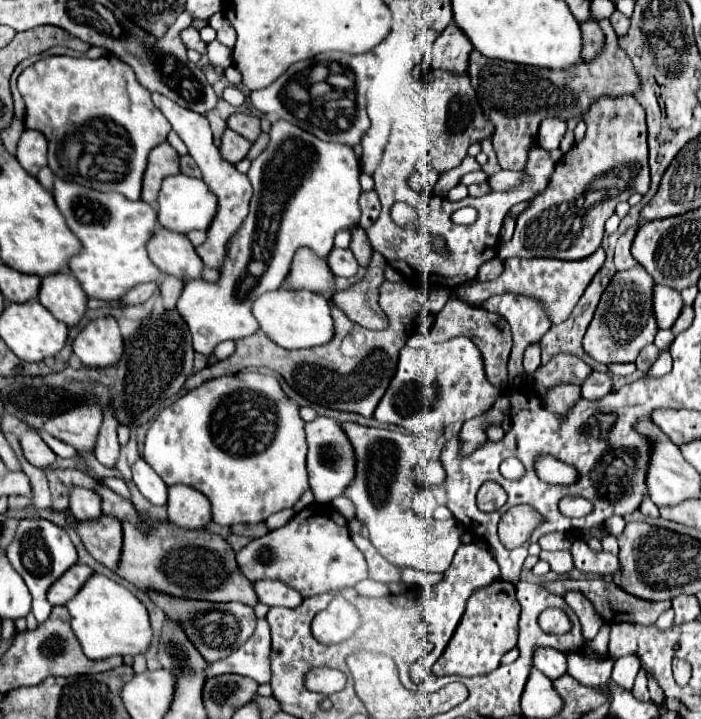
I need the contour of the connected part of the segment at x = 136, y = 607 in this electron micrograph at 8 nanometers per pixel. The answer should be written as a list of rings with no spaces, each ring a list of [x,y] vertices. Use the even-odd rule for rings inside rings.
[[[94,573],[92,579],[66,603],[72,617],[72,631],[88,659],[106,659],[112,655],[146,653],[152,641],[152,629],[146,607],[120,583]]]

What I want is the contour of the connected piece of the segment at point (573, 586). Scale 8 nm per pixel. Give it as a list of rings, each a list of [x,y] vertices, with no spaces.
[[[560,579],[560,581],[548,581],[542,583],[542,587],[546,587],[550,593],[556,595],[566,595],[570,591],[578,591],[582,593],[586,599],[590,599],[590,603],[594,605],[594,609],[598,611],[598,615],[606,621],[606,623],[618,623],[618,621],[626,621],[626,623],[638,623],[638,625],[654,625],[656,619],[672,607],[670,601],[646,601],[646,599],[638,599],[626,591],[622,591],[614,581],[606,581],[606,579]]]

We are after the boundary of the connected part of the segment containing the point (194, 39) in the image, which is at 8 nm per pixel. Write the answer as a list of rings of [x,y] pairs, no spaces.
[[[186,27],[182,31],[182,43],[186,49],[194,49],[198,53],[206,53],[206,43],[200,41],[200,33],[194,27]]]

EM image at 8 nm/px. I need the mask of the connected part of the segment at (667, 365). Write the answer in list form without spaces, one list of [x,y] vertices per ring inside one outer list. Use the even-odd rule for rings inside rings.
[[[662,351],[660,357],[658,357],[658,361],[656,361],[656,363],[652,365],[652,369],[648,371],[648,375],[650,375],[650,377],[662,377],[662,375],[666,375],[670,369],[672,369],[670,353],[668,353],[668,351]]]

